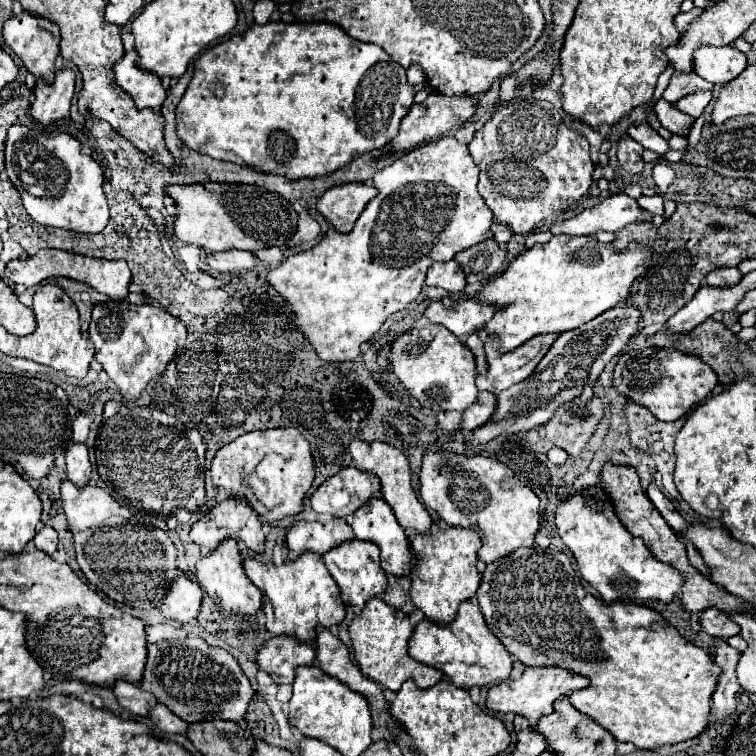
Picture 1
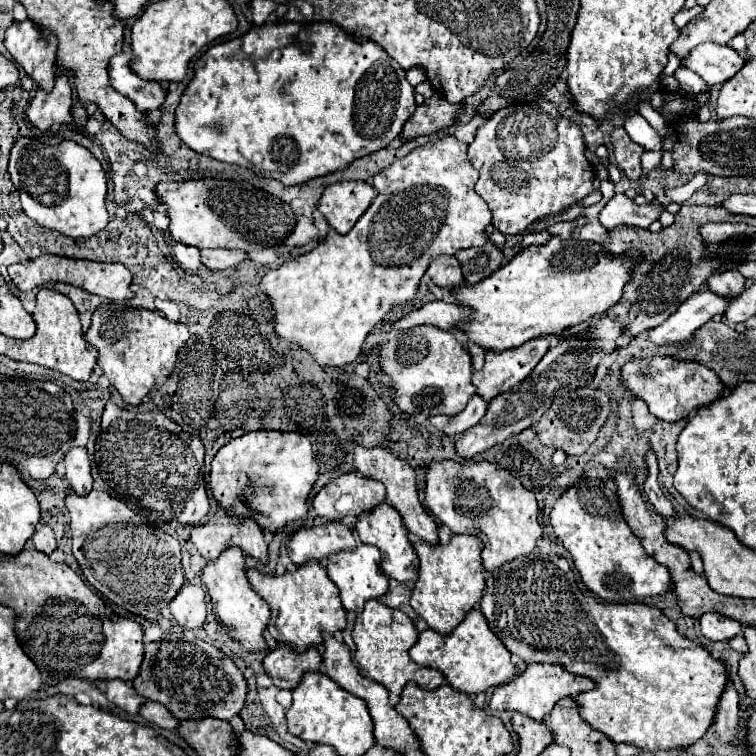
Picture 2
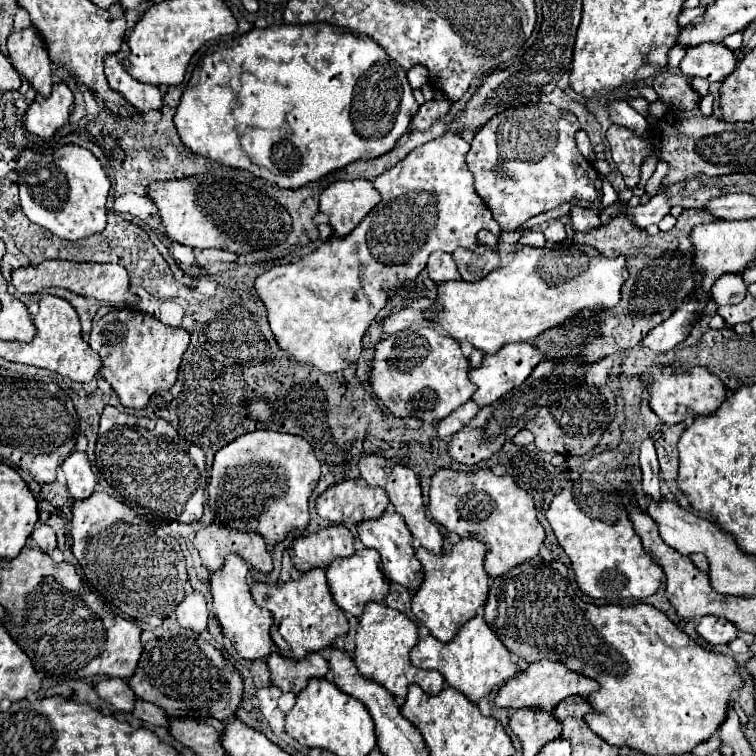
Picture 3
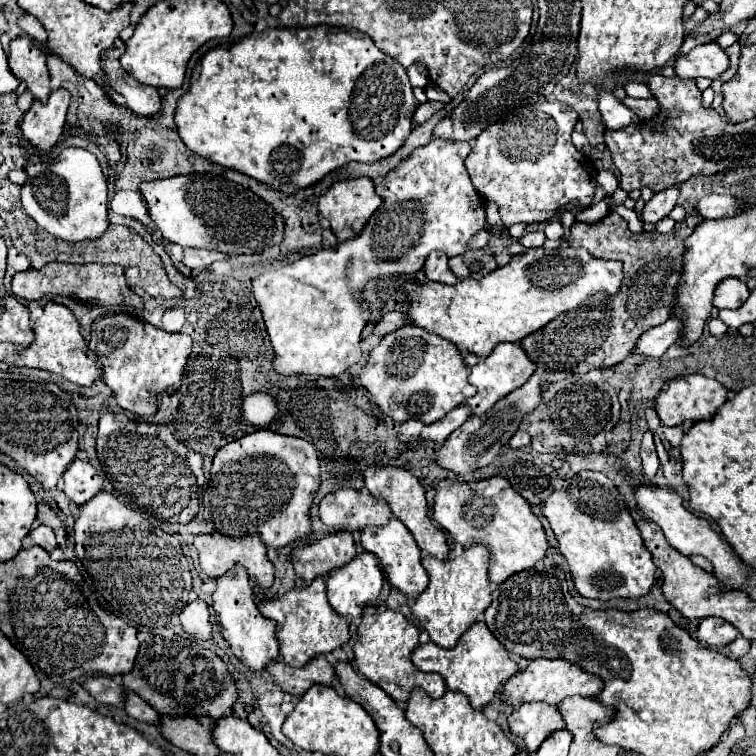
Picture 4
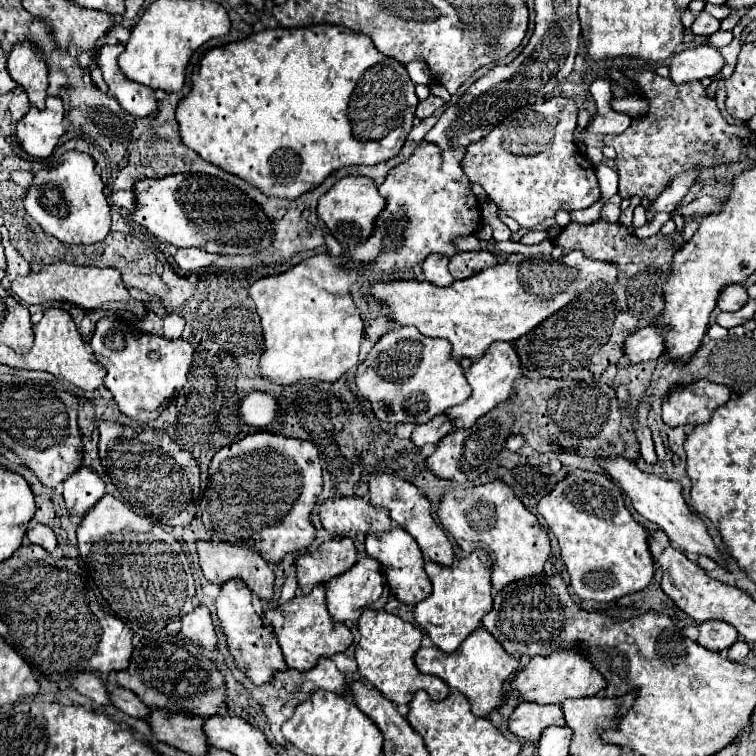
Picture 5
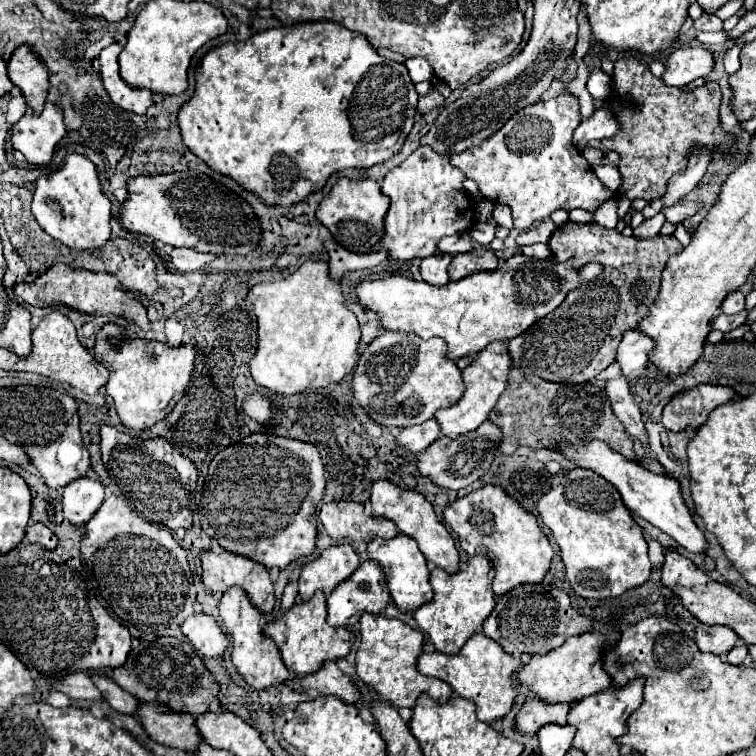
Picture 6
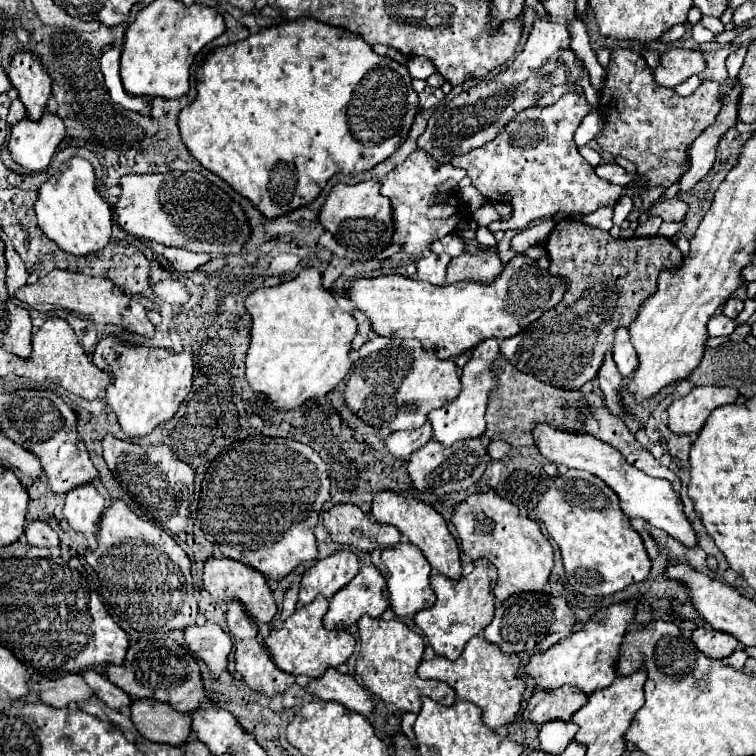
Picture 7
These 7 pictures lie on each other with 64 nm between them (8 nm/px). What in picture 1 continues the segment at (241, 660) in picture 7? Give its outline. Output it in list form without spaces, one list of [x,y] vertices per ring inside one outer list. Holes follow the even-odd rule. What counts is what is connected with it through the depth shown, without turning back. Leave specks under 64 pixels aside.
[[[232,538],[222,540],[210,554],[202,556],[196,562],[196,580],[202,586],[202,590],[210,598],[216,600],[216,604],[222,604],[224,612],[242,612],[242,614],[254,616],[260,610],[260,604],[262,604],[260,592],[254,588],[254,584],[244,574],[242,560],[240,560],[240,548],[236,540]]]

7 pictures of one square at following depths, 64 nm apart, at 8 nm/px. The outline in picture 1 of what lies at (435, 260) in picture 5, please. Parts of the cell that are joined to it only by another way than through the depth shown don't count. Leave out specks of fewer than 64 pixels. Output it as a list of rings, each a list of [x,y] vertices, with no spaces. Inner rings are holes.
[[[456,260],[436,262],[428,268],[426,284],[436,286],[436,288],[444,288],[448,294],[458,296],[458,294],[464,294],[466,276],[464,276],[460,264],[456,264]]]

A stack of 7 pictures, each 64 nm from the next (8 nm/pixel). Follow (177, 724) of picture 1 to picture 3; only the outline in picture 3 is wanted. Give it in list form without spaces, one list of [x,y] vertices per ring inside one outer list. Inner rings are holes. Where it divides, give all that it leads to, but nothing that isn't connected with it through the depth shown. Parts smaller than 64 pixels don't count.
[[[138,700],[138,702],[136,702],[136,706],[134,706],[134,712],[132,712],[132,714],[134,714],[136,718],[144,720],[144,722],[154,724],[154,726],[164,726],[164,728],[168,728],[168,724],[170,724],[170,720],[168,720],[166,712],[164,712],[160,706],[152,704],[152,702]]]

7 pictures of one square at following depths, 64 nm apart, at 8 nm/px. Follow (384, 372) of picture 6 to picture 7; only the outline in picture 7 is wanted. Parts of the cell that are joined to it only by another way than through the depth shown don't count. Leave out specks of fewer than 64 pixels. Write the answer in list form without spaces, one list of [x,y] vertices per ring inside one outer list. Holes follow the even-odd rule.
[[[376,336],[358,350],[344,398],[366,424],[394,430],[412,430],[428,420],[428,412],[442,408],[460,394],[460,376],[454,360],[440,360],[436,348],[422,348],[420,340]]]

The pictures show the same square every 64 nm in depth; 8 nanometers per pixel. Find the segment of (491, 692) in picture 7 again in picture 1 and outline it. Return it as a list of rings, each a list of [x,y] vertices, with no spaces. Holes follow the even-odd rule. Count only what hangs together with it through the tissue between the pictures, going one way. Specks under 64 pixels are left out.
[[[464,600],[458,608],[456,618],[450,624],[436,624],[424,618],[414,628],[408,640],[408,652],[414,660],[444,672],[448,680],[452,680],[456,686],[466,690],[476,684],[484,686],[492,680],[506,680],[512,670],[510,654],[496,640],[496,636],[488,632],[488,626],[484,624],[484,618],[476,600]]]

